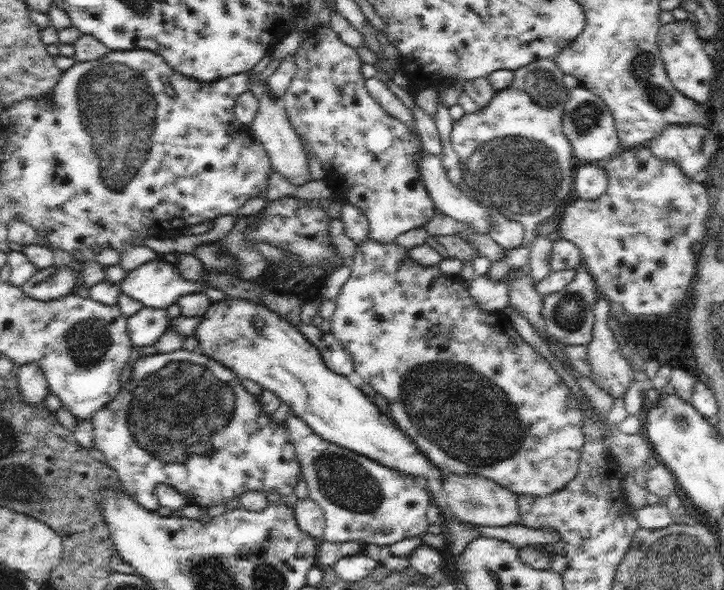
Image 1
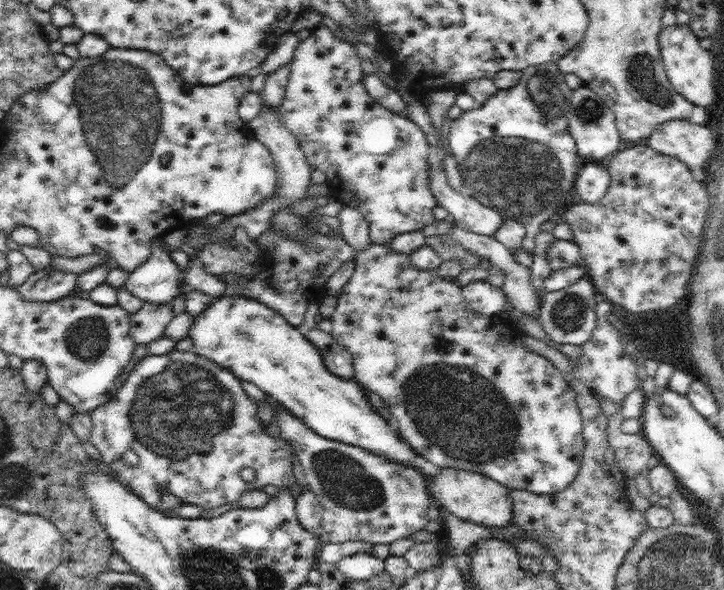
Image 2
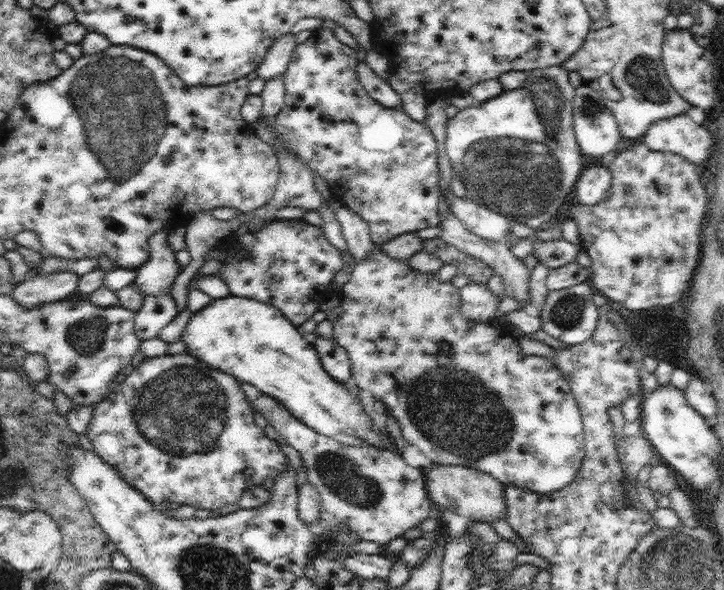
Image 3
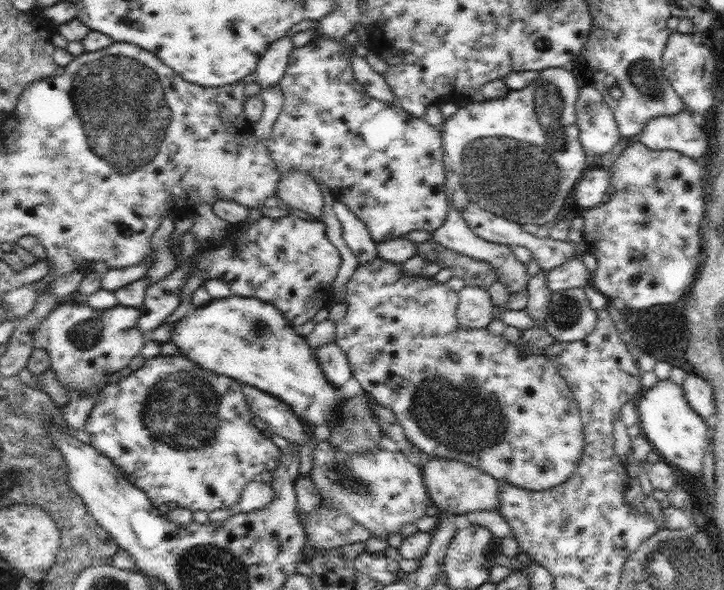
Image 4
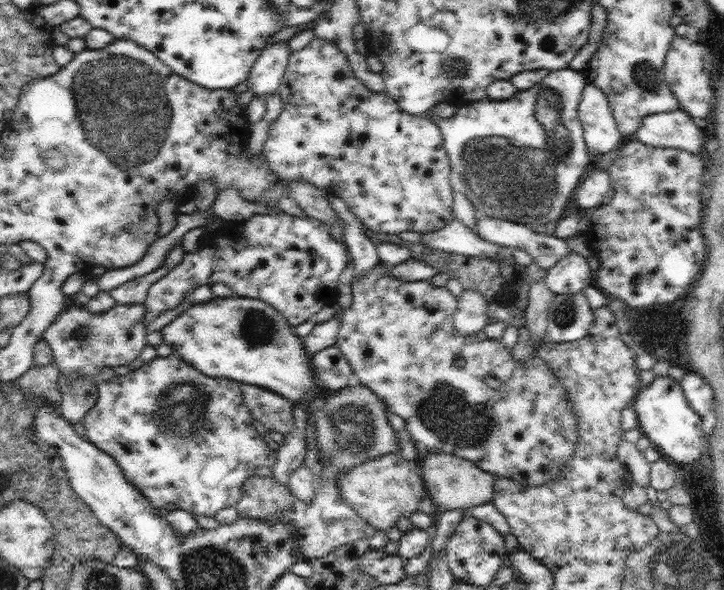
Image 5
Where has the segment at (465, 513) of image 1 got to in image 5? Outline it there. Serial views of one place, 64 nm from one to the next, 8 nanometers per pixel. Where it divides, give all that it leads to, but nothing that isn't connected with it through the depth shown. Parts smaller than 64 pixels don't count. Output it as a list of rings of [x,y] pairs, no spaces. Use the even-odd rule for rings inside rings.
[[[421,452],[419,460],[419,472],[427,490],[427,496],[437,502],[445,510],[455,510],[455,508],[475,508],[485,502],[493,502],[493,484],[495,476],[477,468],[473,462],[463,460],[459,456],[443,454],[443,452]]]

